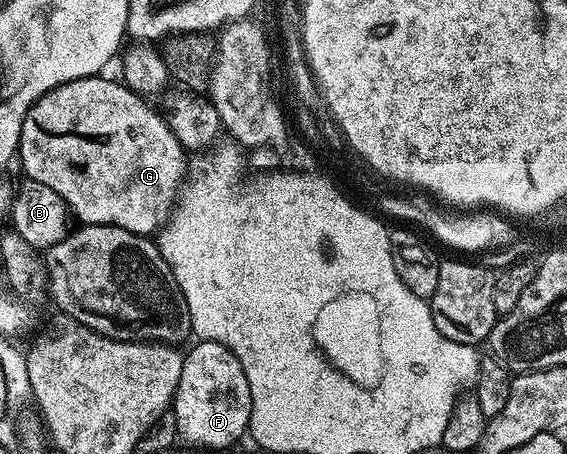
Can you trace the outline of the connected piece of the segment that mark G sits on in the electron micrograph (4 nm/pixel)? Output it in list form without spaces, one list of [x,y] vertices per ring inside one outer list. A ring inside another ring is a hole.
[[[92,75],[89,79],[79,79],[78,81],[70,81],[58,85],[54,89],[50,89],[42,97],[38,97],[38,101],[34,101],[34,105],[26,113],[26,117],[22,121],[22,133],[20,134],[20,146],[18,148],[18,163],[24,166],[24,175],[29,179],[38,181],[42,185],[50,185],[50,189],[54,189],[54,193],[58,193],[58,197],[62,197],[68,204],[71,214],[80,218],[81,224],[87,225],[114,225],[126,229],[135,235],[151,236],[153,233],[159,232],[163,222],[168,218],[170,210],[174,205],[174,198],[178,193],[178,186],[181,184],[182,178],[186,173],[186,152],[184,146],[178,141],[178,137],[174,137],[174,133],[168,128],[163,114],[159,110],[156,111],[151,107],[147,98],[141,97],[123,82],[112,79],[104,79],[100,75]]]

